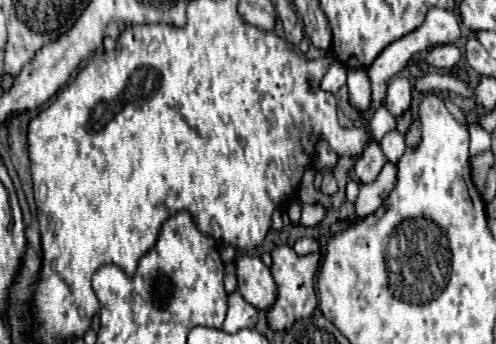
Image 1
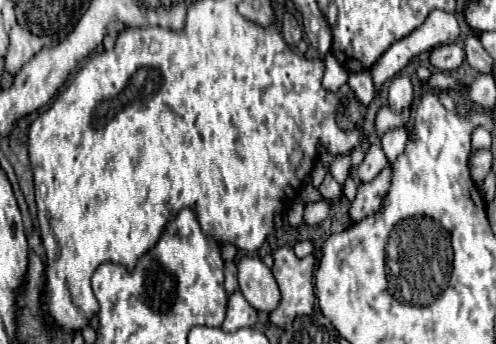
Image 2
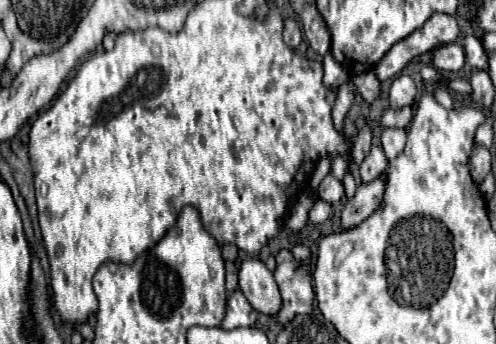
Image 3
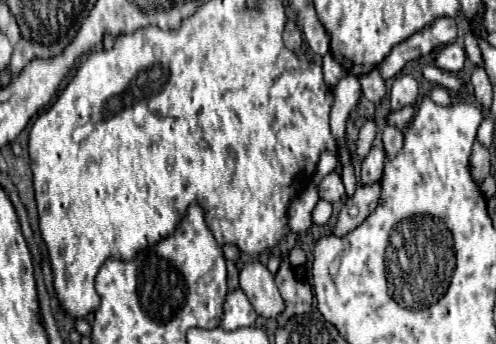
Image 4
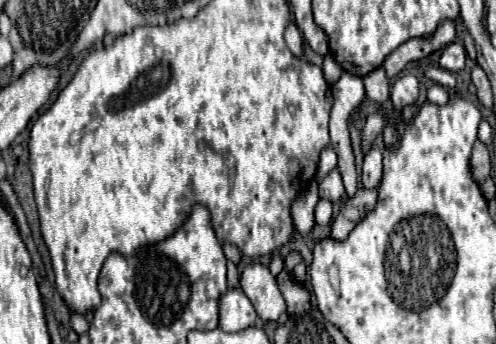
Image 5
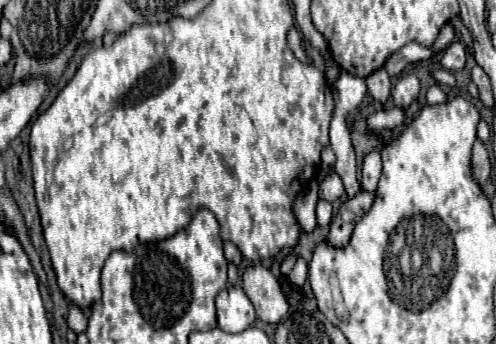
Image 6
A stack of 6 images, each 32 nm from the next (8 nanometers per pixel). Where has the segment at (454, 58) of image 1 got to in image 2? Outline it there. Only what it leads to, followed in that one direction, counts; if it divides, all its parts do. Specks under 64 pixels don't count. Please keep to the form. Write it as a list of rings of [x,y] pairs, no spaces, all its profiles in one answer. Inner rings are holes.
[[[444,44],[444,46],[438,46],[430,52],[430,64],[438,70],[444,70],[444,72],[452,72],[456,70],[462,60],[464,60],[464,50],[458,46],[458,44]]]

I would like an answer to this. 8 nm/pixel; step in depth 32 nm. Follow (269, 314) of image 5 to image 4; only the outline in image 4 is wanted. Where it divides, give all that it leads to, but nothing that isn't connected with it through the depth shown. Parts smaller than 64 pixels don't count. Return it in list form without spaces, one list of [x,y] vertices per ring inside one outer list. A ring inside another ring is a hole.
[[[252,260],[242,266],[240,288],[260,316],[278,318],[284,310],[284,300],[278,292],[274,276],[262,262]]]

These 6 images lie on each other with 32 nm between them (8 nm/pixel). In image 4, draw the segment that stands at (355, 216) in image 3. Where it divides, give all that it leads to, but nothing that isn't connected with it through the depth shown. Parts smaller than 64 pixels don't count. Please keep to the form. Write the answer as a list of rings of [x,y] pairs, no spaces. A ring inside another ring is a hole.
[[[380,182],[370,186],[364,186],[364,184],[358,186],[356,194],[348,198],[340,210],[334,234],[344,236],[350,230],[354,230],[358,224],[362,224],[370,216],[370,212],[376,208],[378,200],[380,200]]]

